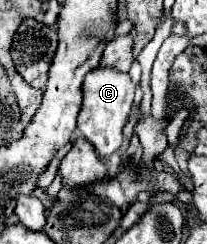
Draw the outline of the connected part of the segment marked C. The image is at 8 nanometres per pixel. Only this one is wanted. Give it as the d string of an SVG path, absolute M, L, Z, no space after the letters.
M93 69L83 81L83 105L77 119L77 131L87 137L99 157L109 157L123 143L123 127L127 123L131 105L133 105L135 87L127 73L117 69Z

